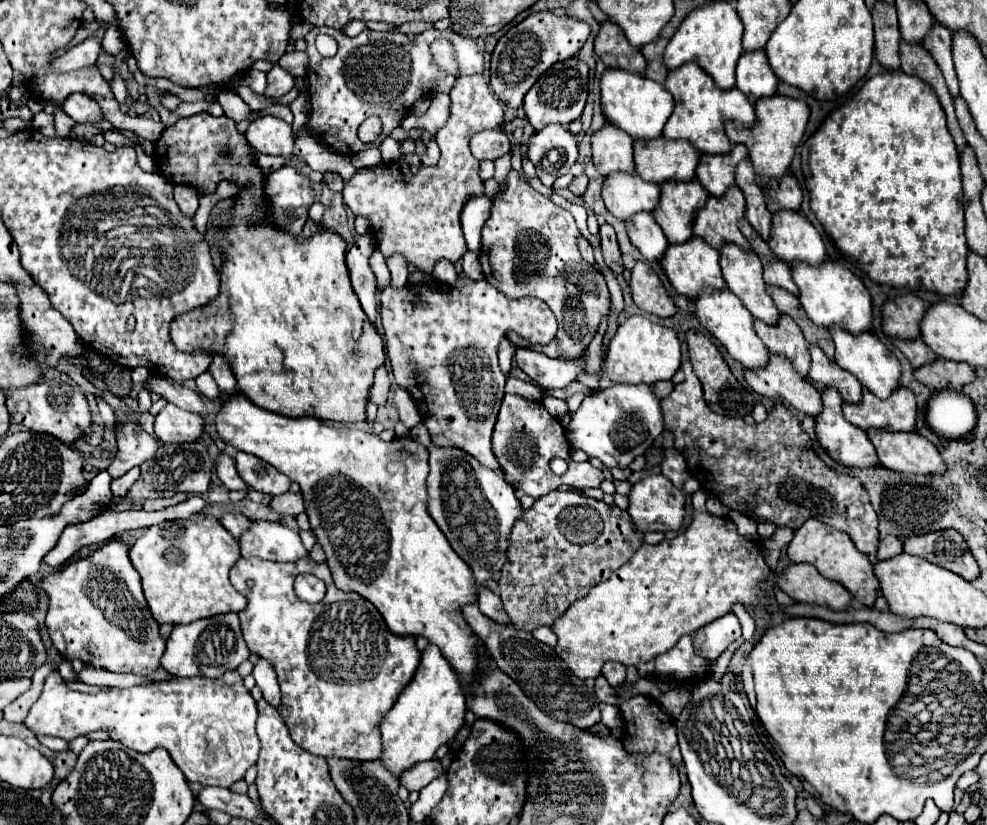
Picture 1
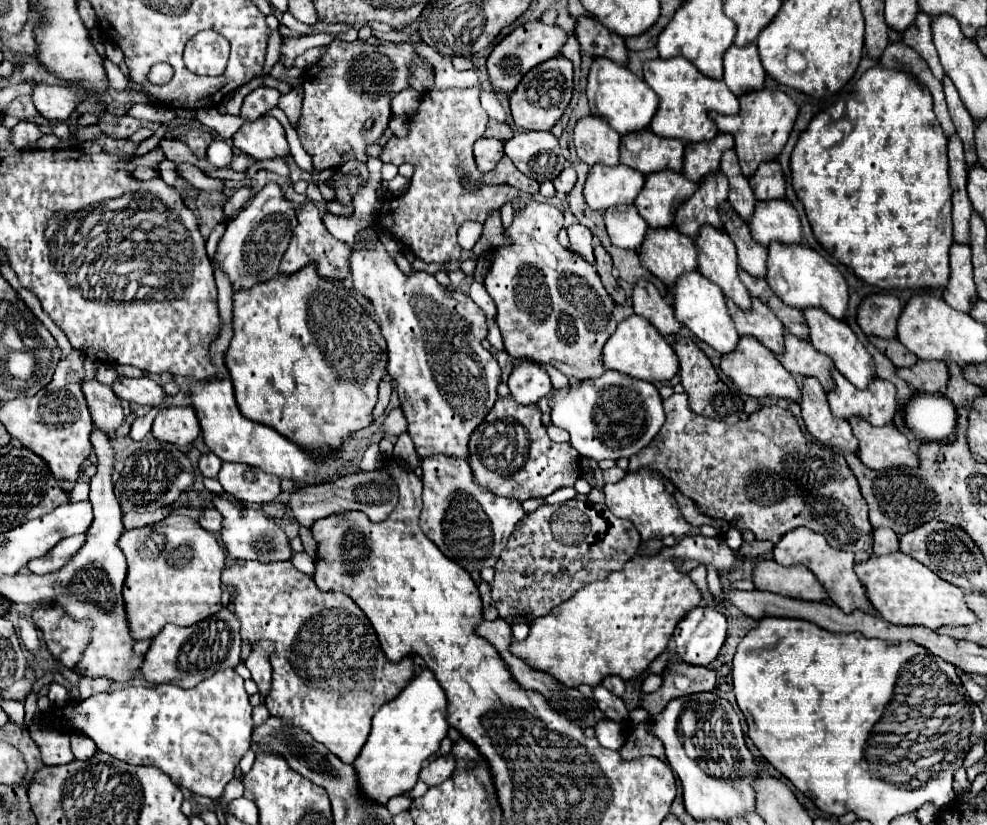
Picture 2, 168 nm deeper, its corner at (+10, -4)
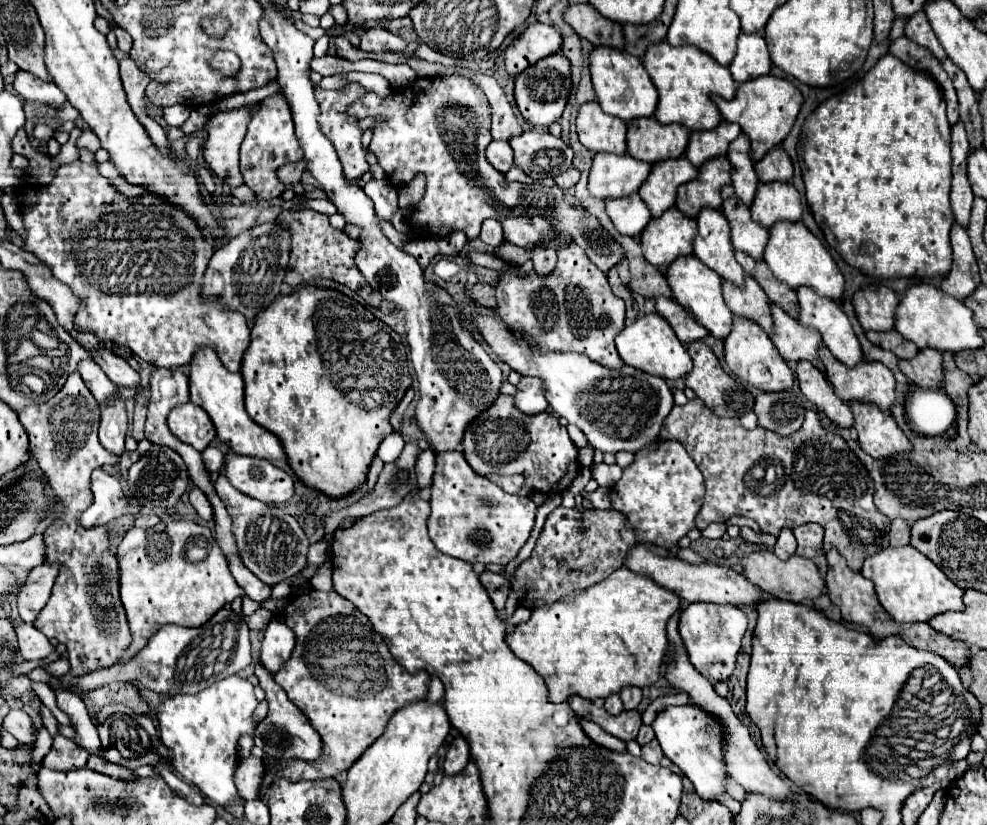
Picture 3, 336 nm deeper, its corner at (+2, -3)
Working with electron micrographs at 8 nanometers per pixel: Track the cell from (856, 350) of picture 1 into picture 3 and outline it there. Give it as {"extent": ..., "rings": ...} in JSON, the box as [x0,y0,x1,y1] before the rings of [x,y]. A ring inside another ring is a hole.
{"extent":[796,286,862,366],"rings":[[[800,286],[796,290],[798,294],[798,306],[800,306],[800,324],[802,326],[810,326],[814,330],[820,332],[822,336],[822,342],[824,346],[840,360],[844,362],[846,366],[856,366],[858,362],[862,362],[862,350],[860,350],[860,344],[858,344],[858,338],[852,330],[852,324],[848,320],[848,316],[842,312],[842,306],[830,298],[822,298],[818,294],[814,294],[814,290],[806,288],[806,286]]]}

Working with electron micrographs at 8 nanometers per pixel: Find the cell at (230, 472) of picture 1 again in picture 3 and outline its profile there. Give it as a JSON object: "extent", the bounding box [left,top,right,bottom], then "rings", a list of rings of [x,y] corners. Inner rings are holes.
{"extent":[202,446,224,472],"rings":[[[208,446],[204,452],[202,452],[202,458],[204,458],[204,464],[208,468],[208,472],[218,472],[224,464],[224,452],[216,446]]]}

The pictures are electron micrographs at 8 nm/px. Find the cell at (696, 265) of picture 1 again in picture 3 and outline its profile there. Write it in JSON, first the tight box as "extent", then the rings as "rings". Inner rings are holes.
{"extent":[640,206,696,270],"rings":[[[676,206],[662,216],[652,218],[640,236],[644,256],[652,266],[666,270],[678,256],[692,254],[692,240],[696,236],[696,220],[686,218]]]}

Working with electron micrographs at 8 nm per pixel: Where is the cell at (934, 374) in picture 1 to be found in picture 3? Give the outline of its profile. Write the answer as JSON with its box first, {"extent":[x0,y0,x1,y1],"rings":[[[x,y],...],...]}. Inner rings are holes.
{"extent":[898,348,942,388],"rings":[[[922,348],[914,358],[898,362],[900,372],[920,388],[942,386],[942,354],[932,348]]]}

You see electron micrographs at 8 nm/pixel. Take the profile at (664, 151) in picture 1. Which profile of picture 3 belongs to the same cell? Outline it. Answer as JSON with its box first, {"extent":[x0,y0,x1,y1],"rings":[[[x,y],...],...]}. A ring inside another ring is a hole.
{"extent":[628,116,690,164],"rings":[[[654,116],[634,118],[628,126],[628,154],[648,164],[680,158],[688,146],[690,130],[682,124],[660,124]]]}

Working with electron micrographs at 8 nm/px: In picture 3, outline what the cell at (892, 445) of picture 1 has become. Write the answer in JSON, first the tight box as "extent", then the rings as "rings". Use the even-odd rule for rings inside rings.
{"extent":[850,402,912,458],"rings":[[[850,402],[854,414],[854,428],[858,432],[860,448],[872,458],[888,458],[898,452],[908,452],[912,446],[906,434],[894,422],[894,416],[874,404]]]}

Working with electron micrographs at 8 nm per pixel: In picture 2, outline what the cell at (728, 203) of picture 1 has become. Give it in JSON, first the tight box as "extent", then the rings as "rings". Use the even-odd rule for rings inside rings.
{"extent":[674,171,728,239],"rings":[[[722,171],[708,175],[700,181],[698,191],[676,211],[674,225],[680,233],[690,239],[698,239],[698,233],[704,225],[712,225],[718,231],[724,231],[718,215],[718,207],[728,199],[728,179]]]}

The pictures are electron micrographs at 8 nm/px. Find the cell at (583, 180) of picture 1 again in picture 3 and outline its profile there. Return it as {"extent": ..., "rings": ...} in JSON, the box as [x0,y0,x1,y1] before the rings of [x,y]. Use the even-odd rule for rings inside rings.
{"extent":[554,168,580,190],"rings":[[[570,168],[570,170],[554,176],[554,182],[556,182],[562,190],[568,190],[568,188],[572,188],[572,186],[578,182],[578,178],[580,178],[578,170],[576,170],[576,168]]]}

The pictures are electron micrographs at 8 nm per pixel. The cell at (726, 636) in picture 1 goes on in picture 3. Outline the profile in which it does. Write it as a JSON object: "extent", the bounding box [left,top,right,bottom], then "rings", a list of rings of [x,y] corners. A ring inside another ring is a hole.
{"extent":[678,602,748,682],"rings":[[[696,602],[696,604],[688,604],[682,610],[678,632],[688,650],[692,666],[712,682],[726,682],[734,672],[736,656],[738,656],[746,626],[748,626],[748,620],[738,606]]]}

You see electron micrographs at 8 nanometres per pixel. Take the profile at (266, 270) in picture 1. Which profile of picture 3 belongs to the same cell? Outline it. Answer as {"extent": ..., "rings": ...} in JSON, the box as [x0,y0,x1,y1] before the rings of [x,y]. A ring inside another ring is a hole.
{"extent":[242,286,412,498],"rings":[[[310,286],[280,296],[278,302],[258,314],[252,326],[252,342],[244,354],[242,376],[250,418],[278,436],[298,480],[330,498],[348,496],[366,482],[380,442],[394,432],[390,416],[412,386],[402,338],[390,326],[378,318],[374,322],[374,314],[356,300],[344,294],[340,300],[336,290]]]}

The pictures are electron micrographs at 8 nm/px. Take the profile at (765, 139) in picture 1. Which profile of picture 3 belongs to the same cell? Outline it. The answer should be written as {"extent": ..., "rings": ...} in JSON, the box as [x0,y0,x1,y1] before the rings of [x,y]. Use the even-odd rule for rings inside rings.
{"extent":[712,74,802,162],"rings":[[[770,74],[738,84],[736,96],[732,100],[724,100],[718,96],[712,96],[712,100],[718,106],[724,120],[740,124],[742,132],[750,136],[750,140],[752,140],[750,150],[752,150],[754,162],[758,162],[768,150],[778,146],[788,136],[788,132],[800,112],[800,106],[802,106],[802,94],[788,80],[770,76]]]}

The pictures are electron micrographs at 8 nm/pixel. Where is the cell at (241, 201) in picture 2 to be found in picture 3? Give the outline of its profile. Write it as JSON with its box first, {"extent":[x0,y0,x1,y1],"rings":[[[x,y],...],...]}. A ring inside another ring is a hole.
{"extent":[240,92,302,200],"rings":[[[276,92],[264,98],[260,104],[252,106],[246,140],[242,142],[240,150],[240,170],[244,184],[256,194],[256,200],[278,198],[286,190],[286,184],[278,180],[276,170],[300,160],[302,160],[302,146],[298,146],[296,140],[294,120],[290,114],[290,106],[286,106],[286,98],[282,98],[282,94]]]}

